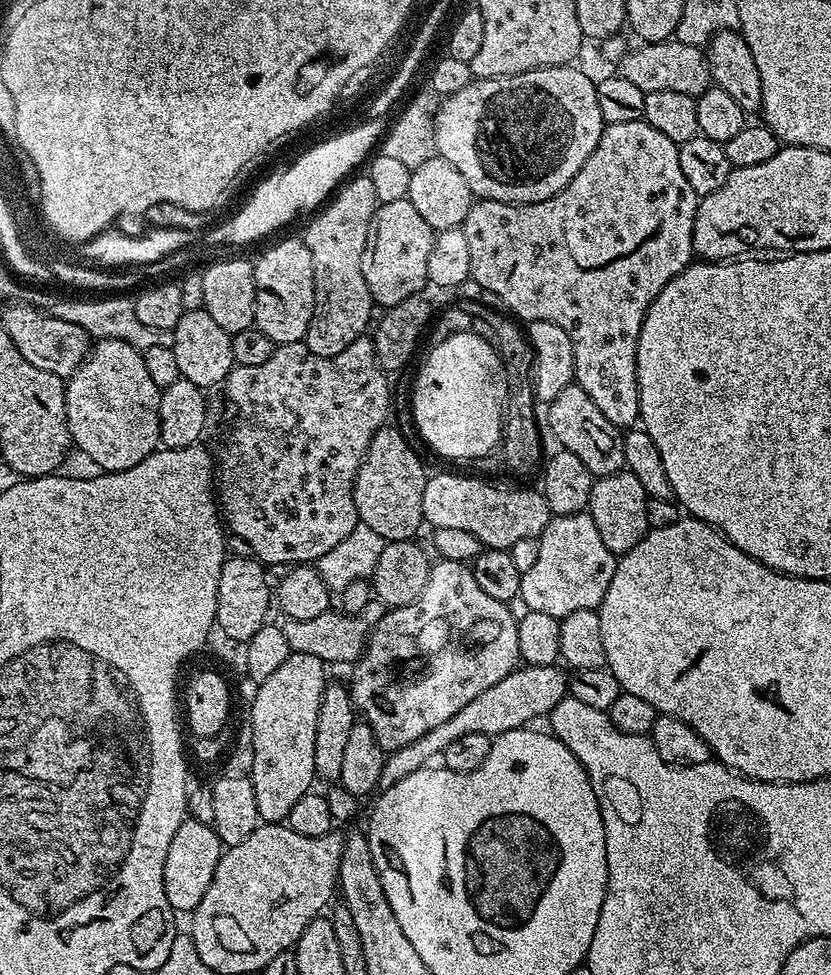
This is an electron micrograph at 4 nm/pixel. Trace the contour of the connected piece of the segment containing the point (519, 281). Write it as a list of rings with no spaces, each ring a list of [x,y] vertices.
[[[643,119],[634,122],[605,124],[602,138],[598,138],[598,146],[592,151],[590,158],[586,158],[586,162],[580,167],[578,174],[574,174],[574,178],[558,194],[533,204],[507,204],[501,200],[477,199],[466,214],[462,225],[466,234],[466,243],[470,249],[471,279],[477,280],[486,290],[498,294],[501,305],[513,317],[524,322],[533,320],[554,322],[554,326],[562,326],[562,330],[566,330],[566,334],[574,346],[575,383],[580,384],[582,390],[586,390],[586,394],[590,394],[594,406],[598,406],[598,410],[602,410],[602,414],[606,414],[606,418],[610,418],[614,427],[621,430],[631,429],[640,419],[636,355],[638,354],[638,338],[642,330],[642,322],[646,318],[654,298],[658,298],[658,294],[662,294],[666,285],[694,260],[692,239],[694,238],[694,218],[696,217],[698,197],[690,186],[690,182],[686,182],[686,177],[682,174],[682,166],[678,166],[679,149],[679,144],[670,142],[670,138],[666,138],[666,134],[654,130],[654,126],[650,126]]]

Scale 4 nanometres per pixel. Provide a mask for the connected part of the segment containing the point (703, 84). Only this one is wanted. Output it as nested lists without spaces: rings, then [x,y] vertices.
[[[675,38],[663,40],[657,44],[641,43],[640,48],[629,47],[624,55],[618,61],[618,75],[626,78],[629,82],[634,82],[638,90],[644,93],[654,90],[674,90],[687,96],[700,96],[710,86],[710,77],[708,75],[708,58],[703,47],[694,44],[683,44],[681,40]]]

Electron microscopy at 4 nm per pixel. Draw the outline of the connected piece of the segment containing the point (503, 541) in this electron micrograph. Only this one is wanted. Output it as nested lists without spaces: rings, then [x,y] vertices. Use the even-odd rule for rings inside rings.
[[[440,472],[437,476],[434,474],[428,476],[426,486],[422,490],[422,514],[424,515],[423,523],[425,525],[432,524],[433,529],[440,527],[449,527],[457,530],[468,530],[471,534],[474,534],[475,538],[478,538],[481,545],[486,548],[506,548],[510,549],[514,546],[514,542],[522,542],[522,538],[537,538],[540,533],[543,532],[544,527],[548,525],[550,519],[550,513],[548,510],[548,503],[544,497],[543,491],[537,490],[536,492],[532,488],[499,488],[496,484],[487,484],[484,480],[475,480],[472,476],[455,476],[452,472]]]

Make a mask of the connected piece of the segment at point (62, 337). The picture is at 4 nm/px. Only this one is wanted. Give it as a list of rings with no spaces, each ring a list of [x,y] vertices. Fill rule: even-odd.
[[[12,302],[5,308],[8,309],[4,312],[2,327],[10,334],[14,346],[18,346],[18,354],[22,354],[30,366],[38,366],[38,370],[67,378],[74,374],[74,370],[78,370],[83,360],[88,359],[90,338],[82,326],[74,326],[71,322],[49,316],[27,302]]]

